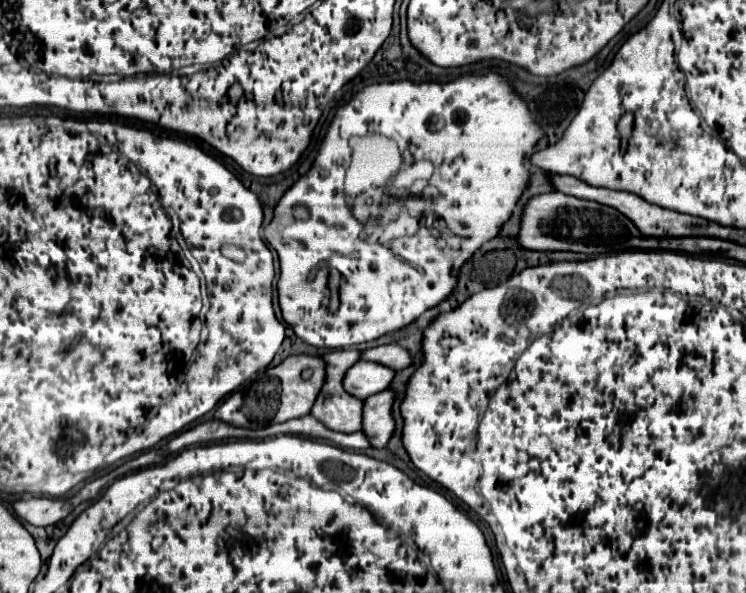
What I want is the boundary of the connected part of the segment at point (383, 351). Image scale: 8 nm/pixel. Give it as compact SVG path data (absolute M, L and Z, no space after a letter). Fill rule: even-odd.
M388 344L388 346L376 346L376 348L368 348L362 350L364 352L364 360L372 360L372 362L380 362L388 368L394 370L402 370L406 366L412 364L412 358L408 354L408 350L404 350L398 344Z

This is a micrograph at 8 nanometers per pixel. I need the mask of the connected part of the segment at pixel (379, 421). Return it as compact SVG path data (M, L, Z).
M382 390L364 400L362 432L366 434L372 448L384 448L394 432L394 420L392 420L390 410L392 410L390 390Z

